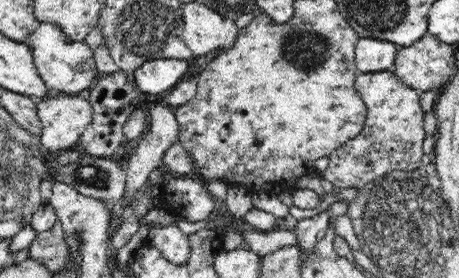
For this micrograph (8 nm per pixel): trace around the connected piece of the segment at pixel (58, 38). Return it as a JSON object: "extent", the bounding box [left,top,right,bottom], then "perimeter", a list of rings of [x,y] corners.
{"extent":[28,23,100,95],"perimeter":[[[39,23],[36,31],[33,31],[29,37],[28,44],[32,48],[38,74],[50,90],[56,89],[76,95],[80,91],[89,90],[100,74],[94,57],[94,49],[84,41],[71,40],[56,24]]]}

